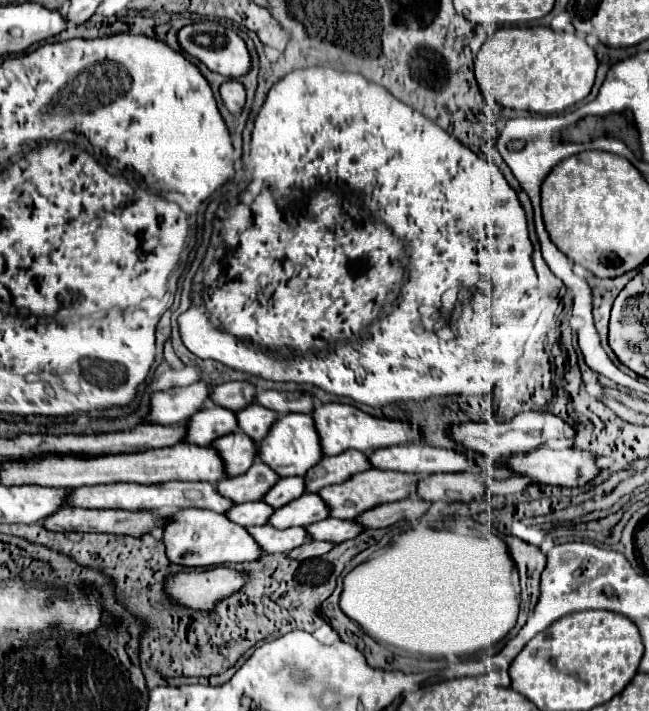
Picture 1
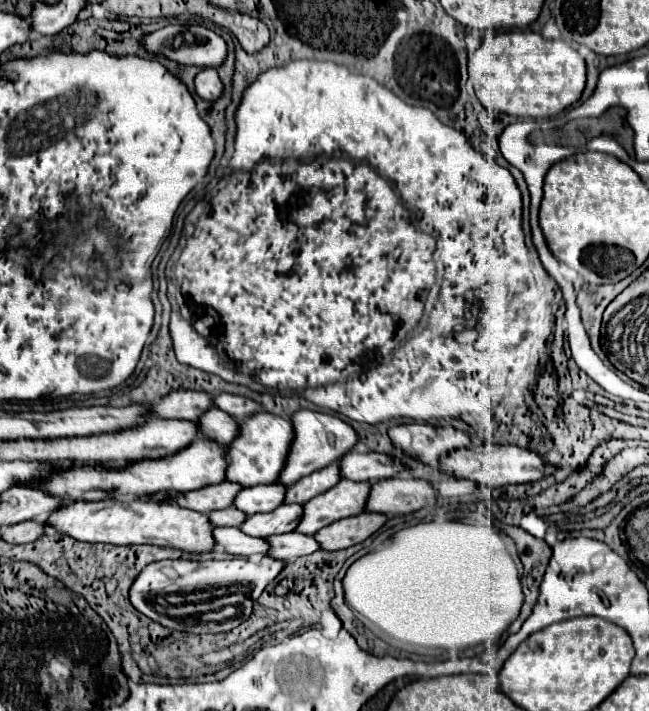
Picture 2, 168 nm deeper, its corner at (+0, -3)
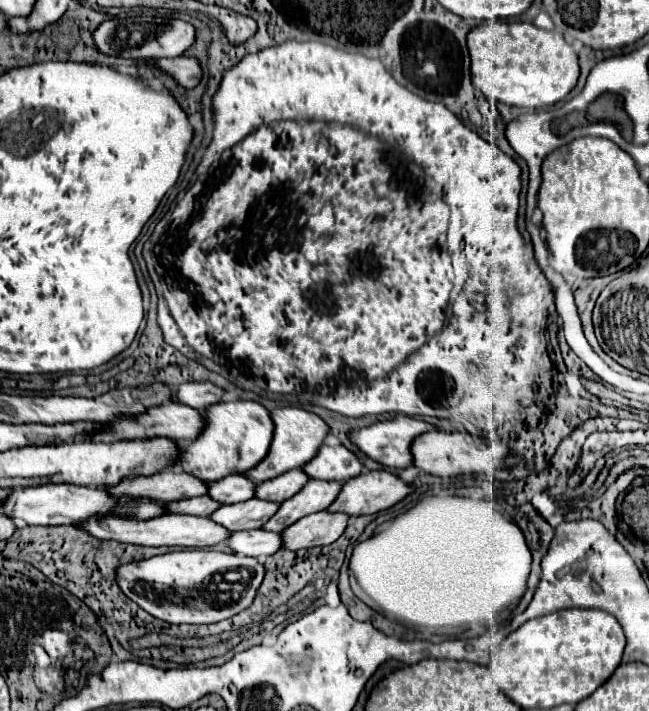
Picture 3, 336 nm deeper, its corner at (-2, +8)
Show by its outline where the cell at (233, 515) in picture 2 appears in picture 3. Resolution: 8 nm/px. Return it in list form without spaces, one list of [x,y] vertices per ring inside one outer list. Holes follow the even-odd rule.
[[[198,496],[192,500],[180,500],[170,502],[168,508],[172,508],[174,514],[194,514],[194,516],[210,516],[220,508],[220,502],[212,500],[210,496]]]

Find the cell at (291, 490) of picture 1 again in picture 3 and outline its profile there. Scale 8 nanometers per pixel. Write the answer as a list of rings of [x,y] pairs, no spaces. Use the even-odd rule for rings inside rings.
[[[232,474],[232,476],[226,476],[226,480],[208,484],[208,496],[212,496],[220,504],[246,502],[256,496],[254,492],[256,492],[256,482],[242,474]]]

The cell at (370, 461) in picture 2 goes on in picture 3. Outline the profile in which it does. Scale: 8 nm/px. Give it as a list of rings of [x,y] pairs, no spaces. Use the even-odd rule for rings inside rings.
[[[322,446],[316,458],[304,466],[304,472],[308,472],[312,478],[338,482],[346,482],[358,476],[362,470],[364,466],[358,456],[344,446]]]

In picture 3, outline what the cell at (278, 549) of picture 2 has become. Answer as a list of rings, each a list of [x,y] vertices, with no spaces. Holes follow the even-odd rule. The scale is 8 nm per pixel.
[[[244,530],[244,532],[234,532],[228,538],[228,544],[236,554],[242,556],[272,556],[282,548],[282,534],[280,532],[270,532],[270,530]]]

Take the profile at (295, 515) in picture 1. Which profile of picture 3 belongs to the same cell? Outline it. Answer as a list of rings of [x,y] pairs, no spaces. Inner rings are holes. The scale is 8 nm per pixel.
[[[252,498],[246,502],[220,506],[210,518],[230,528],[230,532],[240,532],[240,530],[250,530],[250,528],[262,528],[280,510],[280,506],[282,506],[280,502]]]

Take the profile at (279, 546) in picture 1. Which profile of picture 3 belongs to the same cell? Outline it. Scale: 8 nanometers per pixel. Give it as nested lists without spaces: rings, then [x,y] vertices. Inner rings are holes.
[[[168,514],[160,516],[158,520],[128,520],[120,516],[108,516],[100,520],[88,520],[88,524],[80,524],[78,528],[84,528],[96,538],[102,540],[118,540],[128,544],[144,544],[144,546],[192,546],[192,548],[206,548],[214,544],[222,544],[230,538],[230,530],[220,526],[208,516],[186,516],[186,514]]]

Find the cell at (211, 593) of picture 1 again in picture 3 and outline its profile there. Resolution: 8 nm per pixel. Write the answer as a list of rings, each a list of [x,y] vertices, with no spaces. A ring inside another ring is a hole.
[[[176,550],[168,554],[160,554],[148,560],[130,562],[118,568],[118,586],[122,592],[136,602],[142,610],[152,614],[158,620],[170,622],[170,624],[216,624],[226,618],[232,618],[246,610],[264,580],[264,564],[256,558],[240,556],[234,552],[218,552],[218,550]]]

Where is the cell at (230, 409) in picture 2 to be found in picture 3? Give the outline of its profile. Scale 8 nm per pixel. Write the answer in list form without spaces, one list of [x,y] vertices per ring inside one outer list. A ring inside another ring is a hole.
[[[192,382],[192,384],[182,384],[176,390],[176,400],[182,404],[188,404],[192,408],[200,408],[200,410],[208,410],[210,406],[222,402],[222,396],[226,392],[222,388],[218,388],[216,384],[210,382]]]

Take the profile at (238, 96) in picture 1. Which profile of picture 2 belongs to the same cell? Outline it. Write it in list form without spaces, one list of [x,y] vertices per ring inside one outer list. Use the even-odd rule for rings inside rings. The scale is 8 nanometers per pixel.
[[[202,69],[196,77],[194,77],[194,91],[202,97],[202,99],[218,99],[222,95],[222,81],[216,75],[216,69]]]

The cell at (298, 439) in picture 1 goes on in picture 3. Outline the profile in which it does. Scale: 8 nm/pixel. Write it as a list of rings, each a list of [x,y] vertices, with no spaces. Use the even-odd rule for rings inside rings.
[[[252,400],[220,402],[206,410],[208,430],[200,434],[190,446],[180,446],[180,468],[206,482],[222,480],[230,474],[246,474],[264,460],[274,436],[274,420],[270,412]]]

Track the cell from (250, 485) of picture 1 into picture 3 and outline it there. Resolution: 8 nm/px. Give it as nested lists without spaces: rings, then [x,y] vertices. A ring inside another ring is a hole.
[[[166,470],[156,476],[126,480],[116,488],[108,488],[114,496],[144,496],[158,502],[178,502],[208,494],[208,482],[180,470]]]

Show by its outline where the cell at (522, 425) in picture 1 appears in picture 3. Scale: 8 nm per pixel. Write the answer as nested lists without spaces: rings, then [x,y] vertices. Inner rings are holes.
[[[398,414],[392,420],[376,422],[358,432],[350,432],[350,438],[376,462],[390,468],[408,468],[412,466],[412,440],[424,432],[430,432],[432,428],[434,426],[424,420]]]

